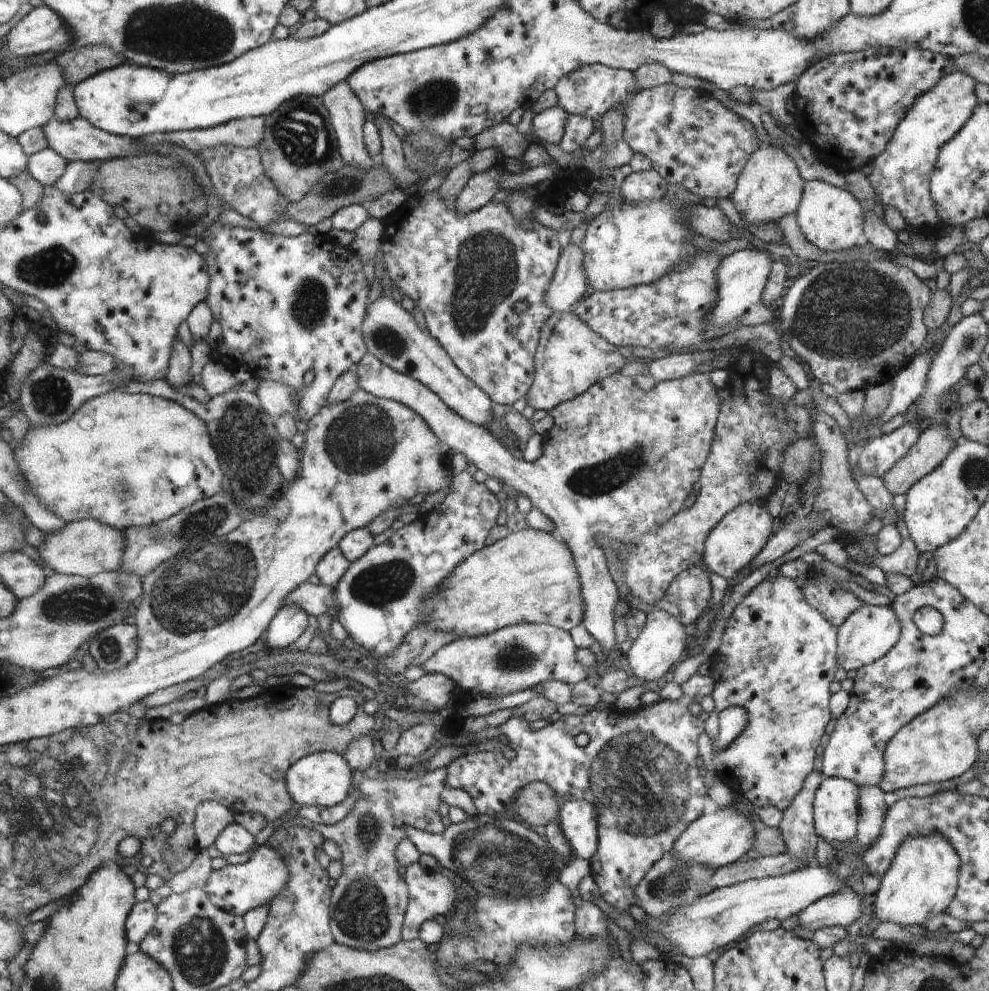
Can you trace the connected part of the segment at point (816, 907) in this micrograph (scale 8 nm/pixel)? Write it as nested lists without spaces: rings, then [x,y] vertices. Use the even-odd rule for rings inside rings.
[[[849,883],[840,892],[821,898],[799,912],[799,926],[813,931],[832,926],[848,928],[860,918],[863,907],[862,897]]]

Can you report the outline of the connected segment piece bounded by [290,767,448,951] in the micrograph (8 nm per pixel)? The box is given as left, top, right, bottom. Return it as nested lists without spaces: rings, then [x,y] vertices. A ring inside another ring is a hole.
[[[447,767],[427,772],[414,780],[405,778],[362,777],[358,781],[359,796],[353,808],[343,820],[335,824],[323,825],[312,822],[308,817],[296,816],[290,824],[303,825],[320,832],[324,838],[334,840],[343,852],[343,876],[336,879],[332,889],[330,904],[330,926],[336,943],[356,950],[376,951],[390,947],[401,940],[401,930],[408,906],[408,886],[398,870],[400,858],[396,858],[396,850],[400,850],[400,842],[408,838],[408,826],[414,830],[442,834],[446,827],[436,806],[440,802],[440,794],[446,788]]]

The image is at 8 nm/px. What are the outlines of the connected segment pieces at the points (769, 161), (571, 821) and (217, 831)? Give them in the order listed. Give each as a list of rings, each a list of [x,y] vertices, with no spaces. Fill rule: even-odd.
[[[760,145],[747,161],[746,168],[740,173],[735,192],[731,194],[731,201],[741,218],[748,224],[776,223],[790,214],[799,210],[798,202],[802,196],[802,178],[798,174],[794,160],[782,152],[782,148],[770,148],[770,145]]]
[[[585,800],[566,801],[560,810],[560,828],[571,850],[582,860],[589,861],[599,850],[598,813]]]
[[[206,800],[198,806],[197,836],[202,848],[217,844],[217,840],[231,824],[236,823],[236,814],[226,804]]]

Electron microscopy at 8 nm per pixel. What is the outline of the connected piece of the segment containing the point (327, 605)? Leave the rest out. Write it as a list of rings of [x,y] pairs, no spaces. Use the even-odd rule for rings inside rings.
[[[304,581],[292,590],[286,596],[284,604],[296,604],[298,608],[302,608],[308,616],[326,616],[337,614],[337,604],[335,596],[335,589],[323,585],[311,584]]]

